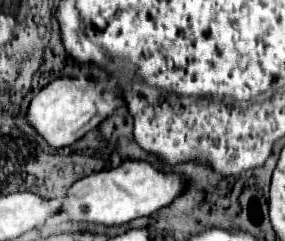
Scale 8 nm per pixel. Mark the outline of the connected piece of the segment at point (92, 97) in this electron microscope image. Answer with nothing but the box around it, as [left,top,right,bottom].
[26,79,112,149]

